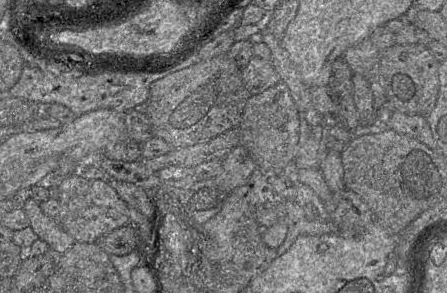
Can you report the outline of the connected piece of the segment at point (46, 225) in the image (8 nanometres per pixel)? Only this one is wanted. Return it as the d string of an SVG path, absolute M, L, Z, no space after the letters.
M28 198L24 201L22 209L27 215L30 227L40 240L47 243L50 249L64 254L74 244L74 238L68 234L60 224L45 215L37 201Z

